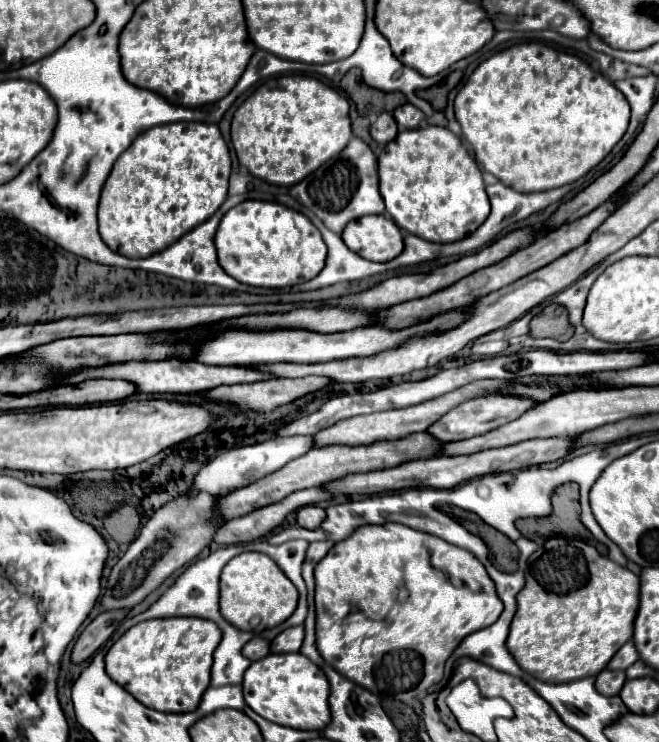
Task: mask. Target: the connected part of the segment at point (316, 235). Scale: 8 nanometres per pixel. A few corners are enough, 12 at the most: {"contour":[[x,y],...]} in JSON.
{"contour":[[244,201],[218,227],[220,267],[252,287],[314,279],[326,243],[280,203]]}

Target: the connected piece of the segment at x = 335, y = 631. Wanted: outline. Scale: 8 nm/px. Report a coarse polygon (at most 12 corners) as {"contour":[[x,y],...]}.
{"contour":[[398,523],[320,559],[316,647],[410,703],[504,609],[484,565]]}

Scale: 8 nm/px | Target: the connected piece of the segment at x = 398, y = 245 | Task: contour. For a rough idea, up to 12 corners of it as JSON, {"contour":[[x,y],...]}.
{"contour":[[386,215],[354,219],[344,243],[368,261],[402,253],[402,233]]}

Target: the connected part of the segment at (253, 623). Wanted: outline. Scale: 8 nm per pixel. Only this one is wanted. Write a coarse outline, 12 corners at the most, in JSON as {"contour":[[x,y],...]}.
{"contour":[[264,553],[220,575],[220,611],[242,631],[284,623],[298,589]]}

